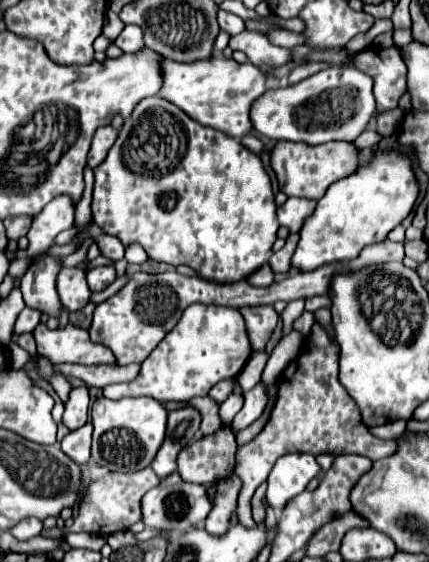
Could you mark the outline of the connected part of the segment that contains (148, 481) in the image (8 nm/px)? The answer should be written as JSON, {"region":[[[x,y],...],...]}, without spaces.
{"region":[[[151,467],[135,471],[135,473],[107,473],[99,481],[91,483],[87,487],[87,493],[83,497],[79,515],[75,517],[75,523],[71,527],[43,531],[43,537],[61,537],[67,533],[95,532],[104,536],[115,531],[129,531],[137,521],[141,521],[141,499],[143,495],[159,485],[159,477],[153,473]]]}

